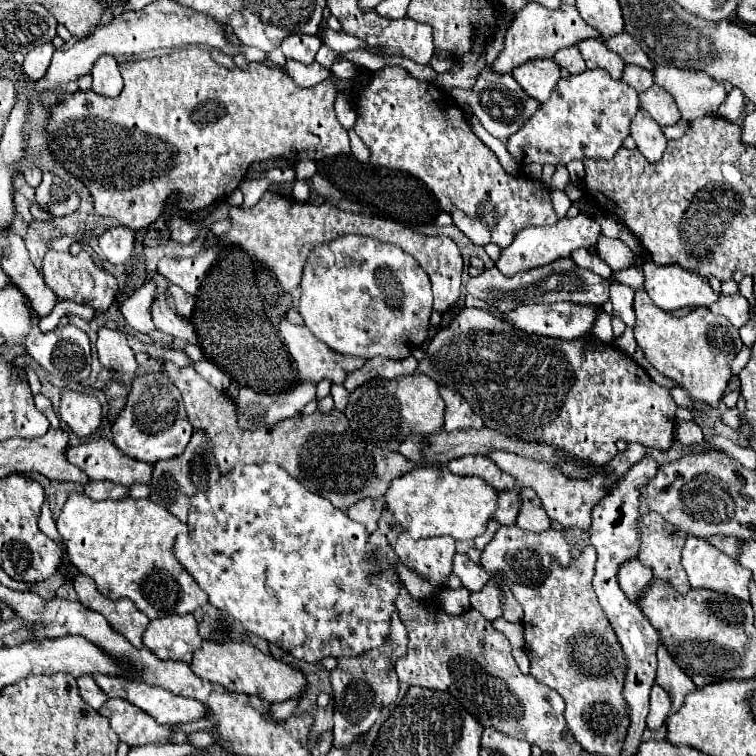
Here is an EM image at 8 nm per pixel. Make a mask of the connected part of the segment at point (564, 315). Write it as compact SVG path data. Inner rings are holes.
M553 303L553 305L521 305L517 309L511 309L509 313L503 313L503 321L507 325L513 325L513 329L531 333L531 335L543 335L543 337L555 337L555 339L577 339L591 331L595 313L599 311L597 305L577 305L577 303Z

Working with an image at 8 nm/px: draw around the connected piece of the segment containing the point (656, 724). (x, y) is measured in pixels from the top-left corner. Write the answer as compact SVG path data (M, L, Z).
M653 685L651 707L649 707L649 715L647 715L647 729L649 731L657 731L661 727L661 723L665 723L669 707L671 707L669 695L659 685Z

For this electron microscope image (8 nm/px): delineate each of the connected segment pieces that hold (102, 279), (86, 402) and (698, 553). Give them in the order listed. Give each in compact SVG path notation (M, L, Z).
M49 251L43 259L41 275L43 275L45 285L49 285L49 289L53 289L53 293L57 295L59 301L75 301L79 305L89 305L89 307L97 309L99 313L107 313L119 293L117 279L111 273L99 269L93 263L91 255L85 251L81 251L77 257L71 257L71 253Z
M59 389L59 419L79 437L93 433L101 425L101 403L91 393Z
M687 537L687 543L683 547L683 557L681 557L681 563L687 571L687 577L689 577L689 583L693 589L713 589L713 591L719 591L719 593L727 593L727 595L733 595L737 599L743 599L743 601L749 601L749 581L751 581L751 573L749 569L741 567L735 559L727 557L725 553L721 553L717 547L709 545L705 539L697 539L697 537Z

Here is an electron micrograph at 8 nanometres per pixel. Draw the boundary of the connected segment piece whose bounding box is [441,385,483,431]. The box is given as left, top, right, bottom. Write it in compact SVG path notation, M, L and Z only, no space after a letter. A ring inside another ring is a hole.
M441 385L441 397L447 405L445 409L445 431L457 431L457 429L481 429L483 421L479 415L473 413L469 401L461 397L461 393L453 391L451 387Z

